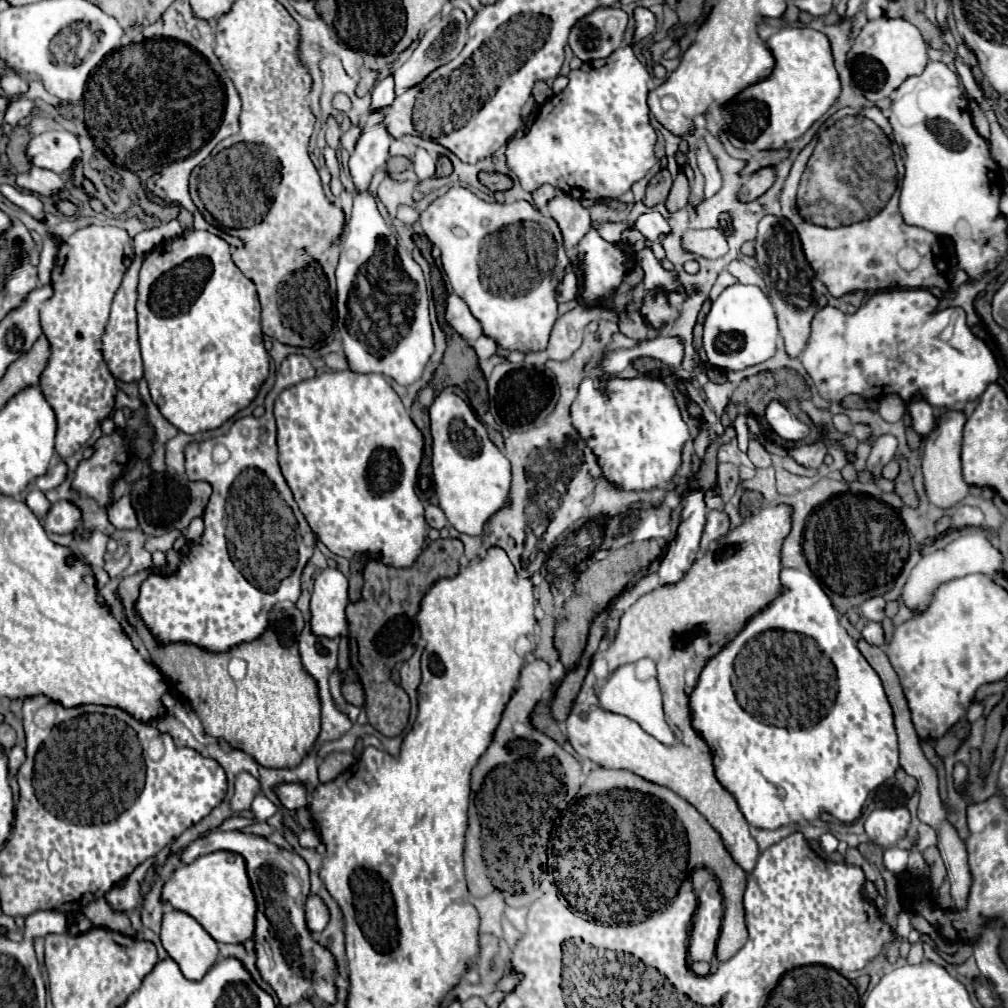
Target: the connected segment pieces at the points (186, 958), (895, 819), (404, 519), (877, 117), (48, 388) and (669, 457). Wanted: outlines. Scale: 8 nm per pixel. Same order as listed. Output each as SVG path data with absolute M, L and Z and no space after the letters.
M169 910L163 914L161 922L161 944L169 952L169 956L179 964L181 972L189 980L201 980L207 970L217 962L219 958L219 948L217 942L207 934L207 930L189 914L181 910Z
M904 805L894 808L879 807L865 820L865 832L869 838L873 838L875 844L891 846L907 834L909 820L911 816Z
M351 370L343 372L325 372L321 376L315 376L313 380L301 382L297 386L291 386L283 390L275 402L275 418L277 418L277 444L279 444L279 464L283 470L283 476L287 478L287 484L295 496L295 502L299 504L301 512L305 514L311 530L315 536L337 556L343 556L351 560L357 552L373 552L377 554L385 564L407 568L411 566L417 556L421 554L421 548L425 544L425 518L423 518L423 504L415 492L417 488L417 468L421 464L423 456L423 436L413 424L409 412L403 408L399 396L391 388L391 384L383 378L383 374L359 374Z
M865 108L865 110L863 110L863 116L871 118L871 120L873 120L889 138L893 138L893 130L891 130L891 126L889 126L885 114L883 114L879 108Z
M85 226L69 236L59 246L59 254L55 260L55 268L51 274L53 284L53 296L43 304L41 308L41 328L43 334L51 342L51 358L47 368L41 374L41 392L49 406L53 408L57 416L57 438L55 438L55 450L65 460L73 456L93 434L93 430L99 426L103 418L107 418L113 412L115 406L115 378L109 372L103 356L101 356L101 332L107 324L109 310L113 304L113 296L121 286L123 274L127 272L131 260L133 260L133 240L129 234L119 226Z
M605 376L601 380L599 390L593 386L593 380L585 380L581 384L579 398L573 404L571 412L579 436L585 438L589 442L589 448L597 454L605 478L617 482L625 490L651 490L651 488L673 490L671 476L681 466L681 448L689 438L689 428L681 418L681 406L683 396L677 390L671 392L661 378L643 376L633 380L621 380Z

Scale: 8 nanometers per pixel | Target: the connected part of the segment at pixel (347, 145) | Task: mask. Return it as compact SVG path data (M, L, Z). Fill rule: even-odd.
M351 126L347 132L343 132L343 134L341 134L341 138L339 138L341 148L345 148L347 152L353 152L355 142L357 142L357 138L359 138L359 134L361 134L361 126Z

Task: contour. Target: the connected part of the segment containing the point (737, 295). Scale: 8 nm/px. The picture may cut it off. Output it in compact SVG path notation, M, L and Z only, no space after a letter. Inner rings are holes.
M733 284L721 292L705 318L703 348L709 364L721 370L743 370L769 360L775 354L777 336L777 314L761 288Z

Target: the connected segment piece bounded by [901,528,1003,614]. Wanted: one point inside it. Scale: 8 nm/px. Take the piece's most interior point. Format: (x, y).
(973, 552)

